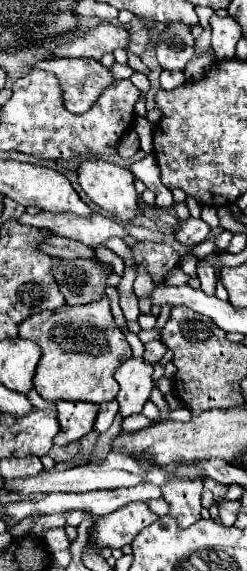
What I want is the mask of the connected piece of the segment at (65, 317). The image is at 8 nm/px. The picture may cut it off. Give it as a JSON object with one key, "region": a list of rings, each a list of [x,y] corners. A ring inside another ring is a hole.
{"region":[[[104,297],[98,303],[90,303],[84,307],[60,307],[58,311],[42,311],[32,315],[30,319],[24,319],[18,327],[20,337],[30,339],[42,347],[42,359],[38,363],[36,375],[34,375],[34,389],[40,393],[42,399],[48,401],[90,401],[90,403],[104,403],[112,401],[118,395],[118,383],[114,379],[114,371],[118,365],[122,365],[126,359],[132,357],[130,345],[126,343],[126,337],[120,333],[120,329],[114,323],[114,317],[110,313],[108,297]]]}

